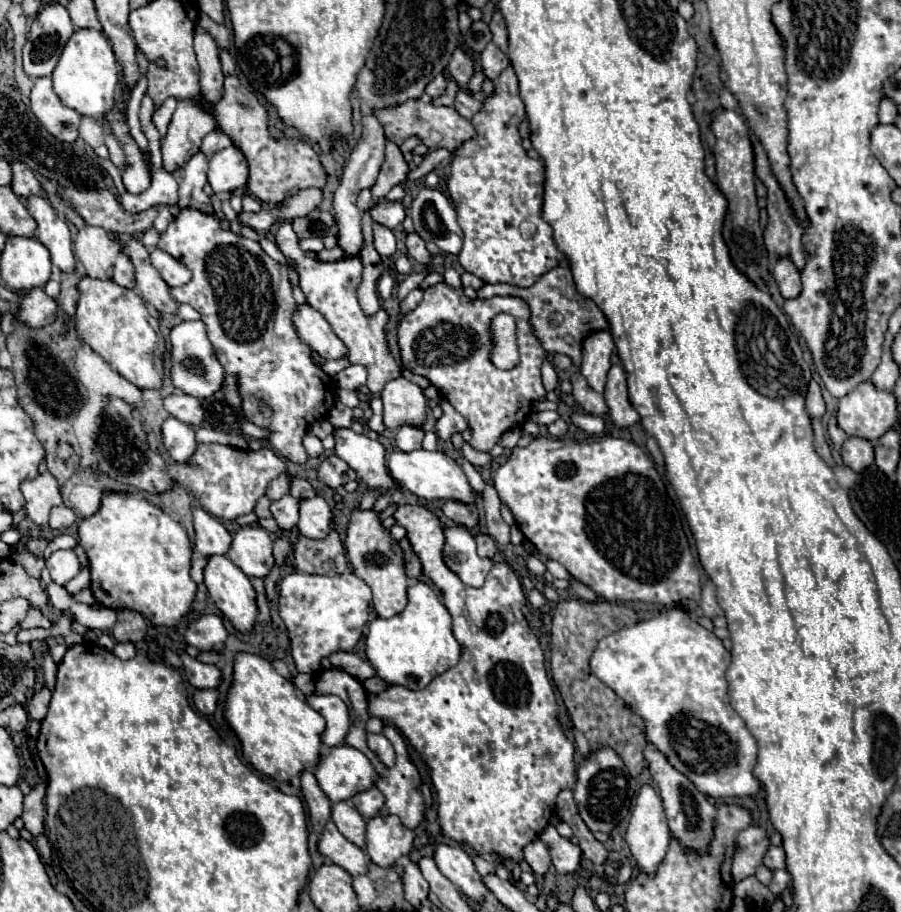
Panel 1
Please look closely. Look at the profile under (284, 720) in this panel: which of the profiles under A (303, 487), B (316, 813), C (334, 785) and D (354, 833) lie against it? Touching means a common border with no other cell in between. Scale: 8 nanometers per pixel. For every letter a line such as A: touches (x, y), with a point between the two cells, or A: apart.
A: apart
B: touches (303, 771)
C: touches (319, 758)
D: apart

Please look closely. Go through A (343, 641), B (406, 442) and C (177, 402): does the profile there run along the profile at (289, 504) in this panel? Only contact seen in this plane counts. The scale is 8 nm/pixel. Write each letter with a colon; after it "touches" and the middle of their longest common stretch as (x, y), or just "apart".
A: apart
B: apart
C: apart

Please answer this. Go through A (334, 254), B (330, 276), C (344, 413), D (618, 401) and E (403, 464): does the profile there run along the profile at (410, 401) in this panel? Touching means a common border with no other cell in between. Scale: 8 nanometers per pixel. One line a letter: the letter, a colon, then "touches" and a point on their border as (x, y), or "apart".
A: apart
B: touches (387, 381)
C: apart
D: apart
E: apart

